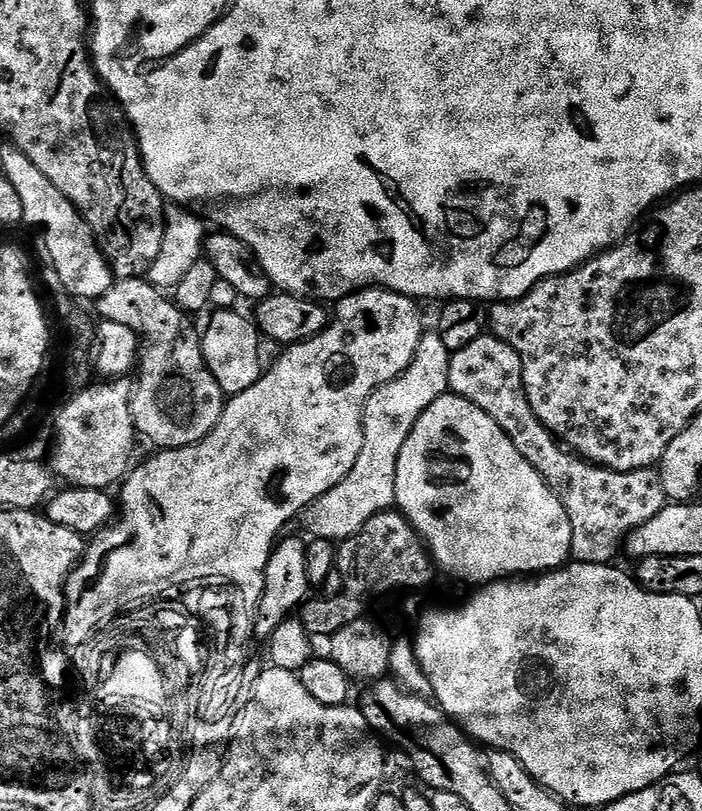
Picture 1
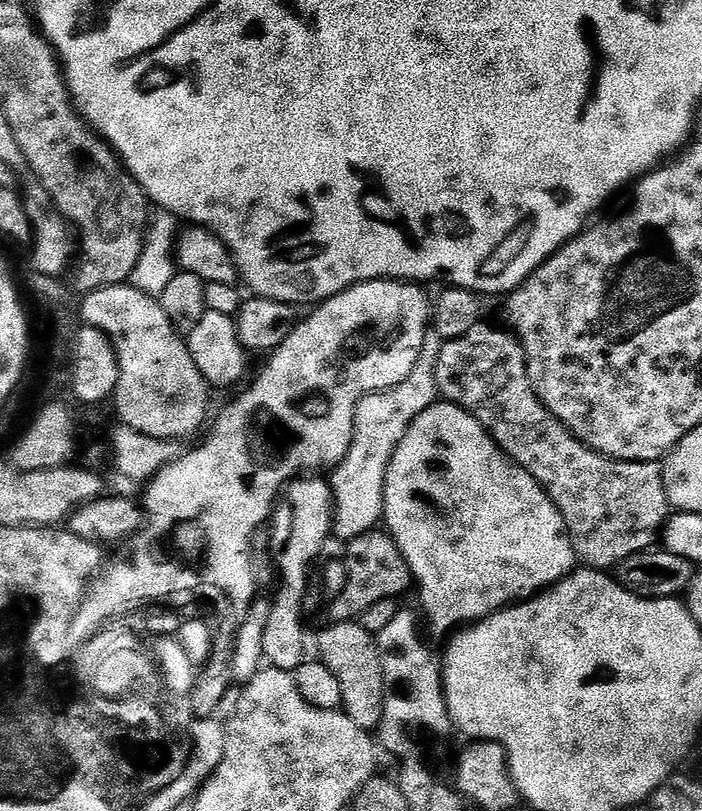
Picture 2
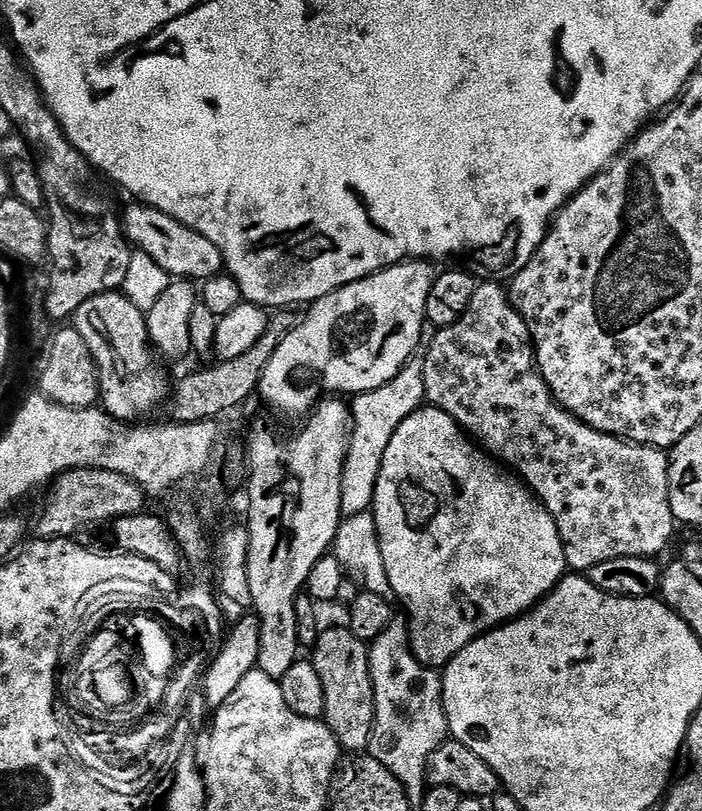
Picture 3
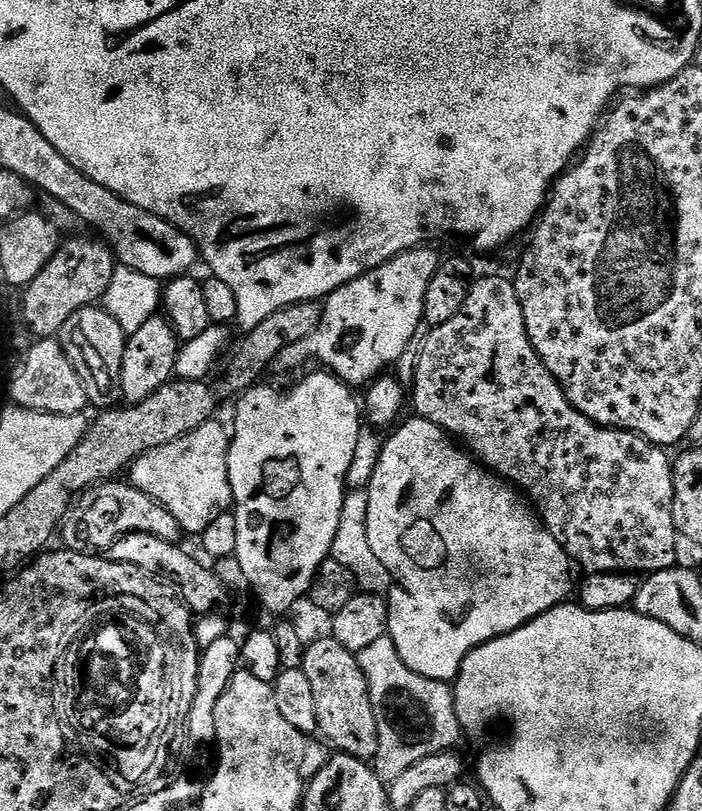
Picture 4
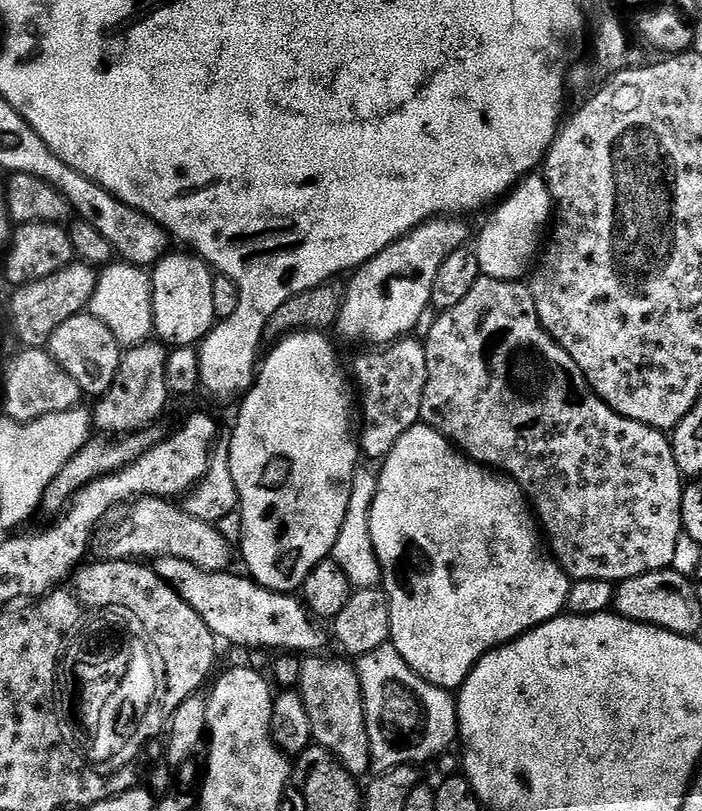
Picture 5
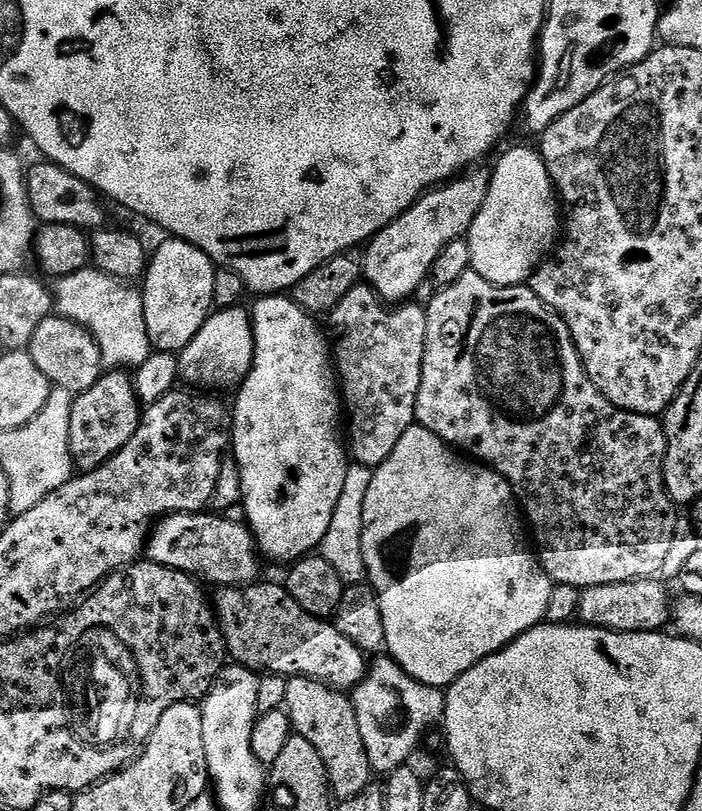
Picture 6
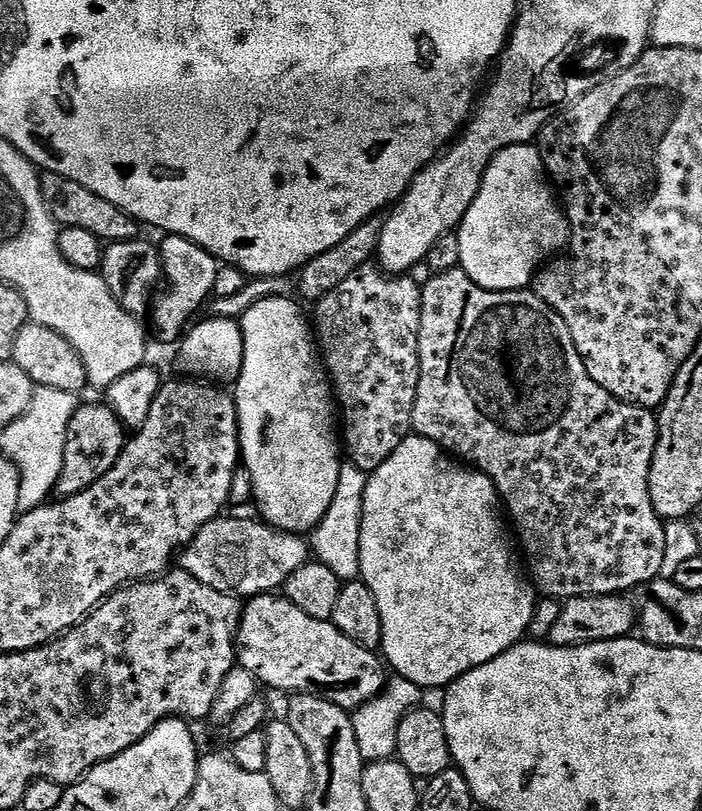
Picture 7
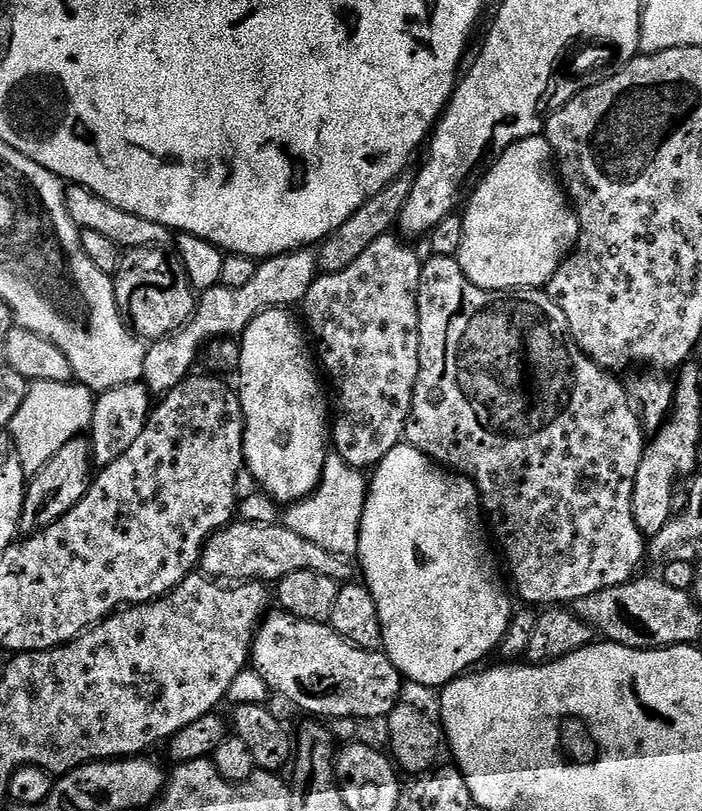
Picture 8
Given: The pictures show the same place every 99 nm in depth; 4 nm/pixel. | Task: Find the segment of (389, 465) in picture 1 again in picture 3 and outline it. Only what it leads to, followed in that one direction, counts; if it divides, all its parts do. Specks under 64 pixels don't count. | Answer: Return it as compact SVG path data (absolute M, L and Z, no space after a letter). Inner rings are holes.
M417 354L408 359L408 365L386 386L378 386L378 390L364 392L351 401L352 434L348 442L348 457L342 470L342 506L341 513L345 517L369 511L374 498L374 490L378 486L378 470L382 470L382 458L386 454L386 446L390 446L390 438L394 438L394 430L402 426L410 414L426 404L426 374L424 373L424 357Z

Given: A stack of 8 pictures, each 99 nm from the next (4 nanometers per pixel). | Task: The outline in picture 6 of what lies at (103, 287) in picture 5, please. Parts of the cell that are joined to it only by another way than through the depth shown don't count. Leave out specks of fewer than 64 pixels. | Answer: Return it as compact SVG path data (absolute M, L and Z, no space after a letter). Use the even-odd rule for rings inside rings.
M85 270L59 277L54 284L54 308L66 320L81 324L96 339L108 370L135 370L154 349L146 334L142 295L104 272Z

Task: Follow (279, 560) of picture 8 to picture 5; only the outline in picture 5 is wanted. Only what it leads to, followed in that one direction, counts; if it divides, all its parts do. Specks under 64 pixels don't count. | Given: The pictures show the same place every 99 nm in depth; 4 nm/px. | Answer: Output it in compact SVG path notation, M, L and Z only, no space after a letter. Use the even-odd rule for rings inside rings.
M141 496L127 505L128 513L117 522L113 528L105 527L102 535L99 537L98 544L104 549L101 550L99 559L105 560L131 560L139 561L141 558L155 558L157 556L169 556L170 558L182 558L186 562L194 562L207 572L222 572L229 567L234 556L234 548L228 543L226 538L219 532L217 525L207 524L198 518L194 518L188 512L184 511L179 503L162 496Z

